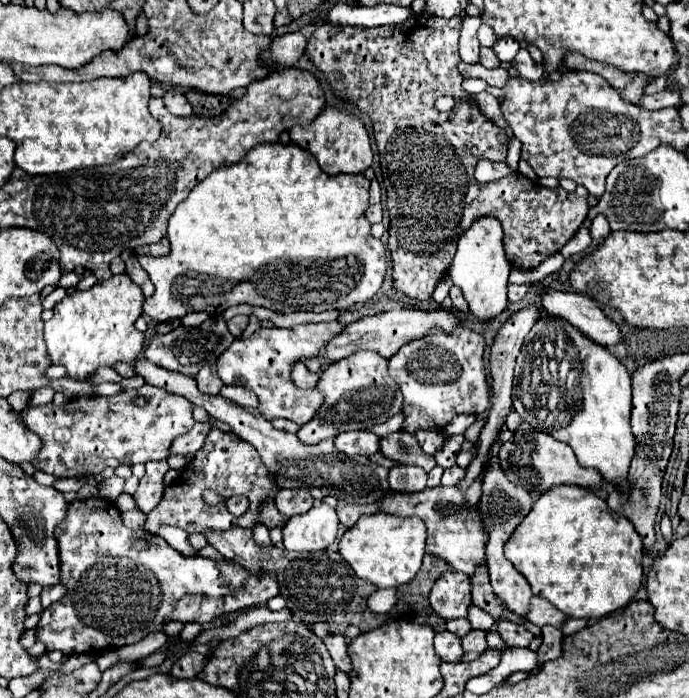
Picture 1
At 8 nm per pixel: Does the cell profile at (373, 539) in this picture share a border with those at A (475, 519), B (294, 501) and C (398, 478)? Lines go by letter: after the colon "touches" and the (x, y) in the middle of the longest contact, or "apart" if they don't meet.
A: touches (408, 517)
B: apart
C: apart

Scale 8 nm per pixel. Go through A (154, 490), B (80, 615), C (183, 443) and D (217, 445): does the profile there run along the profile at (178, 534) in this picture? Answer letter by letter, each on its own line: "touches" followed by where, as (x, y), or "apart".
A: apart
B: touches (175, 548)
C: apart
D: touches (174, 526)

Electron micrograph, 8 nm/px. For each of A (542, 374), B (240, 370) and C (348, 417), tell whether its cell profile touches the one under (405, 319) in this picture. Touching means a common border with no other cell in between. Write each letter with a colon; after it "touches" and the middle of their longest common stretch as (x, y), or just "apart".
A: apart
B: touches (323, 346)
C: touches (363, 350)

